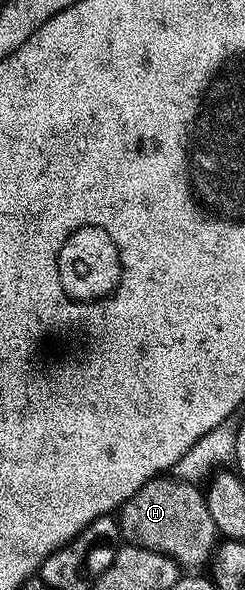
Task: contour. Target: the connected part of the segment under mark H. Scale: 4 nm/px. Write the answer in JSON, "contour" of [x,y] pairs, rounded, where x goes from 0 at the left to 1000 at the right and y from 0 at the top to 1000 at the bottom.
{"contour":[[[641,807],[592,819],[490,861],[478,881],[498,912],[531,925],[665,937],[755,964],[841,959],[894,920],[833,834],[800,820],[718,808]]]}

